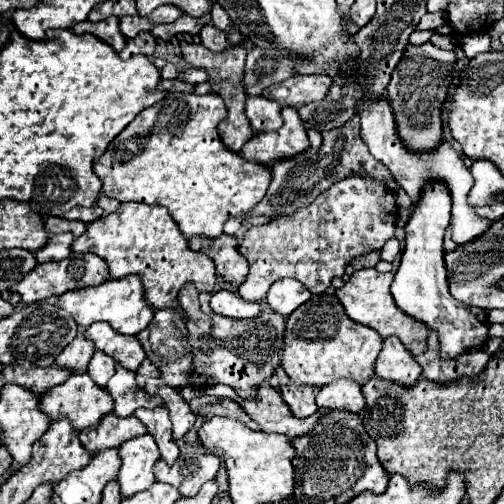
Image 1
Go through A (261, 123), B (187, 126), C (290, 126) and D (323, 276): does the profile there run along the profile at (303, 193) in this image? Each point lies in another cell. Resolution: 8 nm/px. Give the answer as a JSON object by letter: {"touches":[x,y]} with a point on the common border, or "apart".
{"A":"apart","B":{"touches":[255,204]},"C":{"touches":[290,155]},"D":{"touches":[329,188]}}

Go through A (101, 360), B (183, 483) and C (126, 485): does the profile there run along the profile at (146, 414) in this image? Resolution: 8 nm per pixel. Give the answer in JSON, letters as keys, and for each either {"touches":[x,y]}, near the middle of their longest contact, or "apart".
{"A":"apart","B":{"touches":[167,462]},"C":{"touches":[155,443]}}

